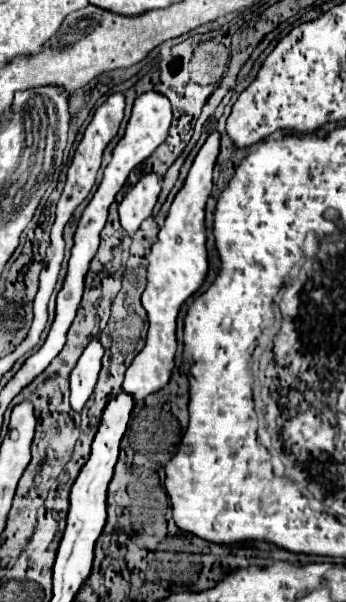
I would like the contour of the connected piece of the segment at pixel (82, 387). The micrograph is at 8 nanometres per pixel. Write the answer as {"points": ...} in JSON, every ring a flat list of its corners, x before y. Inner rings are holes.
{"points":[[90,341,82,353,78,365,70,373,70,393,72,393,70,405,76,413,80,413,84,409,86,401,90,399,90,395,96,387,98,373,102,369,102,357,104,357,104,347,100,345,100,341]]}

